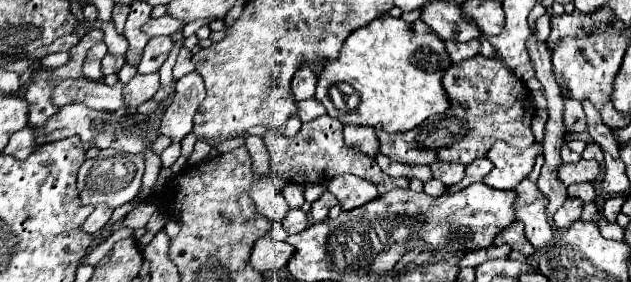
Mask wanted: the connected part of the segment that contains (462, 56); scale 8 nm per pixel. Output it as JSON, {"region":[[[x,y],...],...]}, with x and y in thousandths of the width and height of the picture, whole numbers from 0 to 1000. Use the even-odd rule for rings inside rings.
{"region":[[[712,138],[712,145],[705,145],[705,160],[708,160],[708,188],[715,195],[715,209],[718,209],[721,223],[737,216],[737,209],[746,209],[746,202],[759,195],[759,181],[762,181],[759,138],[746,138],[746,145],[740,145],[740,152]]]}

